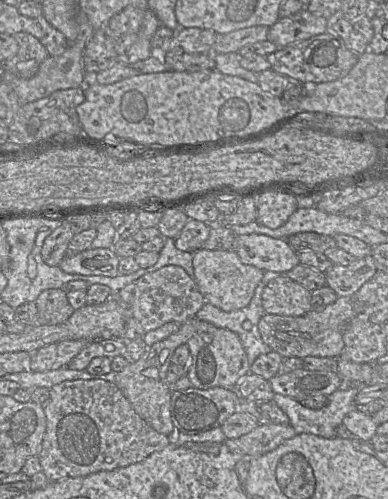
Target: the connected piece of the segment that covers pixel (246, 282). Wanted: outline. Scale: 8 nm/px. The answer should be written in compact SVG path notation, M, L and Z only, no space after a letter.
M207 250L193 252L194 281L206 303L230 312L246 307L256 287L264 277L264 271L244 264L234 250Z

